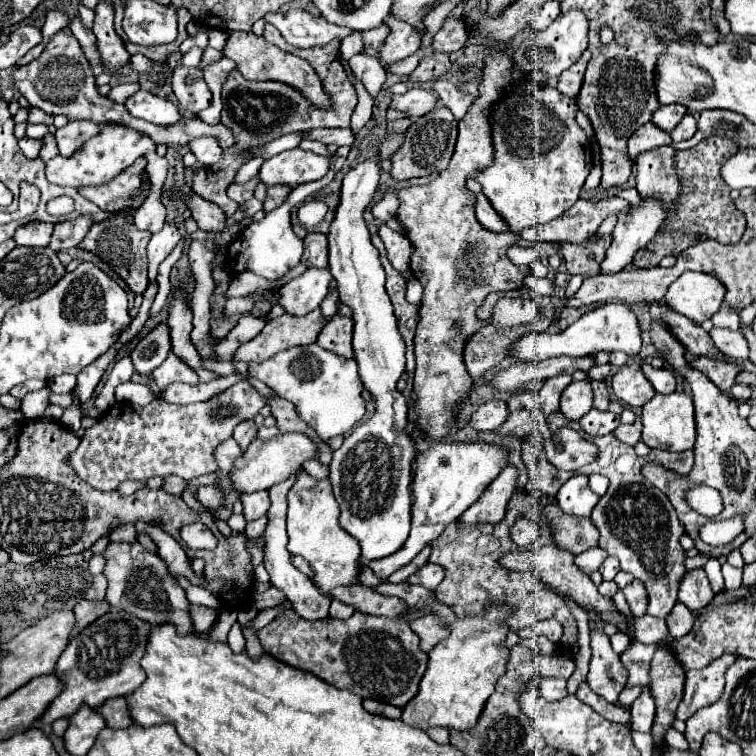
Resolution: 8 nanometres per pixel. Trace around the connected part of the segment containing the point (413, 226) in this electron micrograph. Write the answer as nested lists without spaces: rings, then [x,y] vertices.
[[[501,49],[491,51],[485,57],[485,75],[479,85],[479,99],[469,107],[469,113],[459,121],[459,137],[457,137],[455,153],[449,161],[449,167],[445,171],[441,171],[439,177],[433,179],[429,185],[415,185],[415,187],[407,187],[407,189],[399,191],[401,205],[397,209],[397,219],[405,225],[405,235],[415,249],[411,255],[411,273],[425,289],[421,309],[419,309],[419,325],[417,325],[417,333],[415,333],[417,369],[415,369],[415,377],[413,377],[413,381],[415,381],[413,389],[417,393],[417,401],[415,401],[417,425],[421,429],[421,435],[427,441],[439,441],[445,435],[449,435],[449,431],[453,429],[453,421],[457,419],[457,415],[463,409],[463,401],[467,401],[467,397],[469,397],[473,379],[467,373],[467,367],[463,361],[463,349],[465,349],[469,337],[487,325],[485,321],[477,319],[477,309],[483,305],[483,301],[489,293],[519,289],[519,287],[523,287],[523,279],[529,275],[529,267],[515,267],[507,257],[507,249],[517,245],[521,237],[517,233],[493,233],[493,231],[487,231],[485,227],[481,227],[475,217],[475,193],[471,193],[465,187],[467,175],[475,175],[477,171],[481,171],[483,167],[493,163],[493,147],[491,147],[489,119],[487,119],[489,107],[493,105],[493,101],[497,101],[501,97],[501,93],[505,91],[505,87],[509,83],[521,81],[521,79],[535,79],[537,83],[541,83],[545,77],[541,77],[541,73],[513,75],[511,63],[501,53]]]

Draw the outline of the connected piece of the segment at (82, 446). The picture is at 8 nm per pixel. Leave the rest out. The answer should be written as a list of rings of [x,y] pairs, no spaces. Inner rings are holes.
[[[237,381],[209,403],[171,405],[153,401],[145,407],[119,401],[107,409],[97,423],[85,431],[71,465],[77,475],[99,491],[115,491],[125,479],[147,481],[149,477],[165,477],[169,473],[183,479],[195,479],[217,471],[215,449],[231,437],[233,429],[247,419],[253,419],[265,399],[249,381]]]

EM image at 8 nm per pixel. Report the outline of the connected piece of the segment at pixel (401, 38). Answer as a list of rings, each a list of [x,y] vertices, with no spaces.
[[[393,15],[385,23],[391,27],[391,33],[389,33],[389,37],[385,41],[385,47],[381,51],[381,61],[385,65],[391,63],[391,61],[405,59],[421,47],[421,33],[413,25],[405,23],[405,21],[399,21]]]

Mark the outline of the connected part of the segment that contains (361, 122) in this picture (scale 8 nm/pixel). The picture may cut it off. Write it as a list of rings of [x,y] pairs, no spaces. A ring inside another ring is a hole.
[[[349,67],[345,69],[347,76],[350,81],[353,83],[357,95],[358,103],[353,111],[353,117],[351,117],[351,129],[353,129],[353,135],[357,137],[357,133],[367,125],[369,117],[371,117],[371,109],[373,109],[373,99],[371,95],[366,91],[364,85],[359,81]]]

